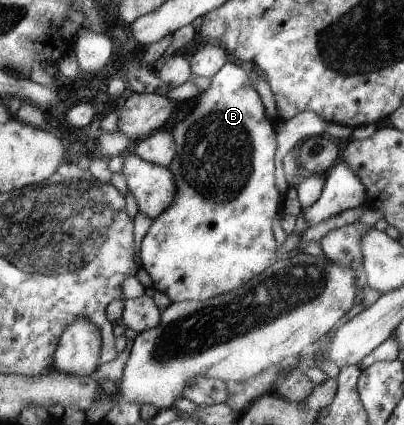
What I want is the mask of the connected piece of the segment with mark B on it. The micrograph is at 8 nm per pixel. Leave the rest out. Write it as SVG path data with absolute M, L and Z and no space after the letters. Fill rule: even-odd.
M229 59L228 62L211 77L209 87L203 91L199 91L199 95L195 97L195 106L191 109L181 121L179 121L170 132L175 141L175 156L169 165L173 177L176 179L177 193L173 203L160 214L153 218L152 224L149 225L143 244L141 245L141 261L145 271L149 273L153 279L153 289L163 291L171 297L171 302L183 302L186 300L204 301L221 294L232 292L233 289L248 284L253 277L259 276L265 272L275 262L275 237L273 237L273 219L279 215L281 209L281 194L275 184L275 154L277 151L277 137L275 137L275 127L269 121L265 107L261 103L261 97L257 95L254 87L251 87L251 79L249 75L239 67L239 63Z

